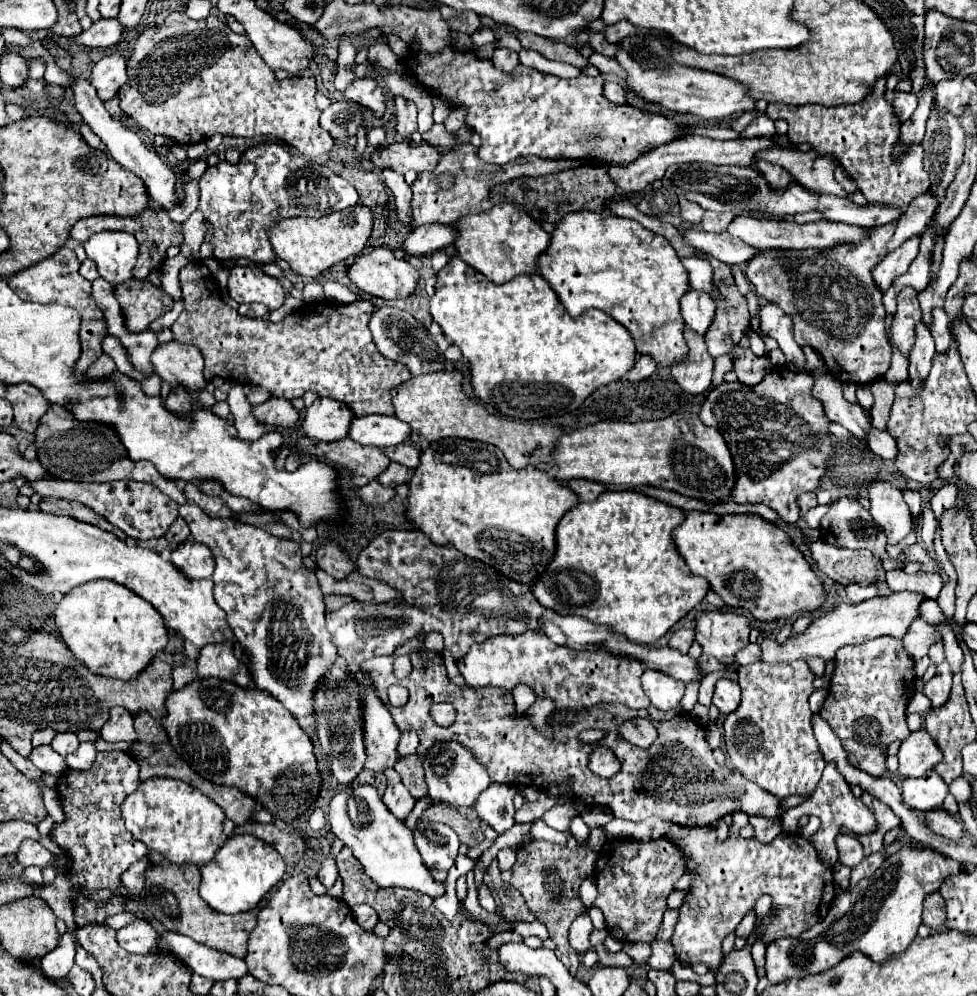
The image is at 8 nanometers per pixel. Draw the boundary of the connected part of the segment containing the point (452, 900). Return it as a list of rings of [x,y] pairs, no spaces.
[[[446,884],[446,894],[440,896],[440,898],[436,898],[436,900],[434,900],[434,906],[436,906],[448,920],[452,920],[452,918],[458,914],[458,910],[460,910],[460,902],[458,902],[458,898],[456,898],[454,886]]]

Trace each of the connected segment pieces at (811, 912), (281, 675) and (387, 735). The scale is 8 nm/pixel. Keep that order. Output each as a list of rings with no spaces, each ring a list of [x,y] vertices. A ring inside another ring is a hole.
[[[656,816],[642,822],[614,818],[604,826],[604,834],[610,842],[630,838],[636,842],[650,842],[668,838],[682,850],[684,856],[688,856],[688,870],[696,872],[696,876],[692,878],[684,906],[680,906],[680,920],[672,936],[676,958],[682,964],[704,962],[710,970],[718,968],[722,940],[736,930],[740,920],[754,910],[756,900],[764,894],[772,898],[770,914],[758,922],[756,932],[756,938],[760,938],[764,944],[786,936],[800,936],[804,930],[824,920],[836,896],[834,876],[830,880],[830,872],[826,872],[828,866],[820,860],[816,848],[798,834],[782,832],[770,844],[740,836],[718,840],[714,826],[684,828]]]
[[[194,504],[180,506],[180,516],[188,522],[192,538],[200,544],[206,544],[216,558],[216,570],[212,574],[214,600],[226,612],[228,624],[238,642],[244,646],[244,650],[248,650],[250,674],[256,686],[280,700],[296,718],[312,716],[316,686],[330,670],[338,654],[336,646],[332,646],[330,642],[330,634],[324,624],[326,608],[318,578],[314,570],[308,570],[302,564],[300,546],[292,540],[276,538],[266,530],[236,522],[232,518],[210,518]]]
[[[354,674],[356,682],[364,686],[364,740],[366,740],[366,754],[368,762],[366,768],[374,774],[382,774],[388,768],[394,768],[400,754],[396,752],[400,730],[396,730],[396,724],[392,722],[392,716],[388,710],[384,710],[384,704],[372,694],[372,682],[364,678],[364,674]]]

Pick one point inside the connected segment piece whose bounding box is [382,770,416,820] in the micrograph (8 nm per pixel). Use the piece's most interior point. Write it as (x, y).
(396, 796)

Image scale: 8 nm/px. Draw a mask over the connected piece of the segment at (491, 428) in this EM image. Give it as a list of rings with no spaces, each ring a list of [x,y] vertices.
[[[444,370],[440,374],[426,374],[420,378],[414,376],[412,382],[406,382],[404,386],[392,390],[396,418],[412,426],[410,440],[416,446],[428,446],[430,442],[440,438],[478,440],[500,448],[508,462],[518,470],[526,466],[540,466],[542,470],[548,470],[552,450],[556,450],[556,442],[562,436],[562,428],[550,424],[528,424],[502,414],[490,414],[482,402],[472,402],[472,398],[462,390],[462,380],[462,372]]]

